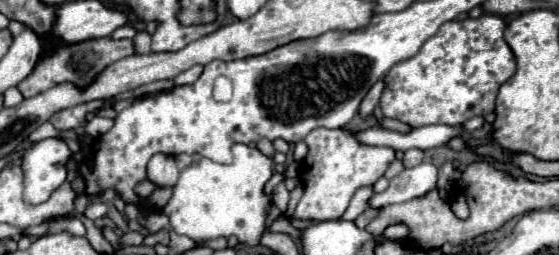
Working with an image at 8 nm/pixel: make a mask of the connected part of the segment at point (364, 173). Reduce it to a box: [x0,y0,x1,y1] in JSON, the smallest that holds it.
[295,128,395,218]

